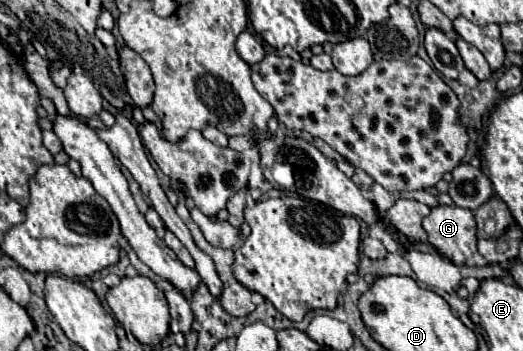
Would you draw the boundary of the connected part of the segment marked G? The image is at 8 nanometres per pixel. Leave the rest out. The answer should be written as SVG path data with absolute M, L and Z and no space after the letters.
M438 205L424 217L422 227L428 233L428 243L458 267L476 253L476 221L470 209Z

